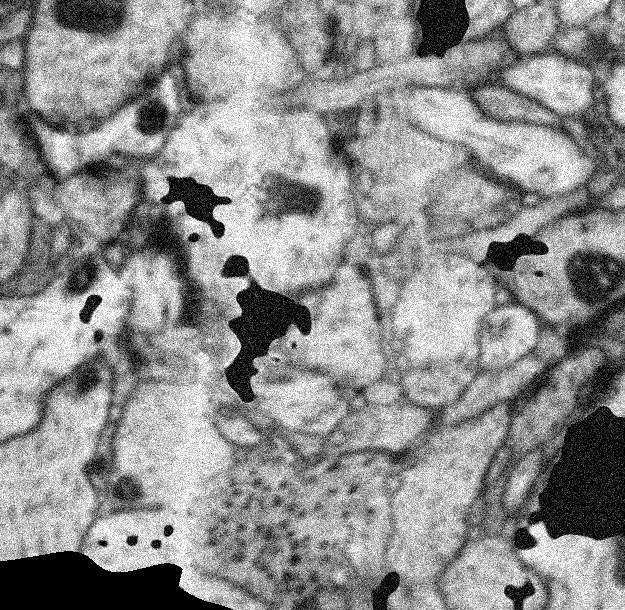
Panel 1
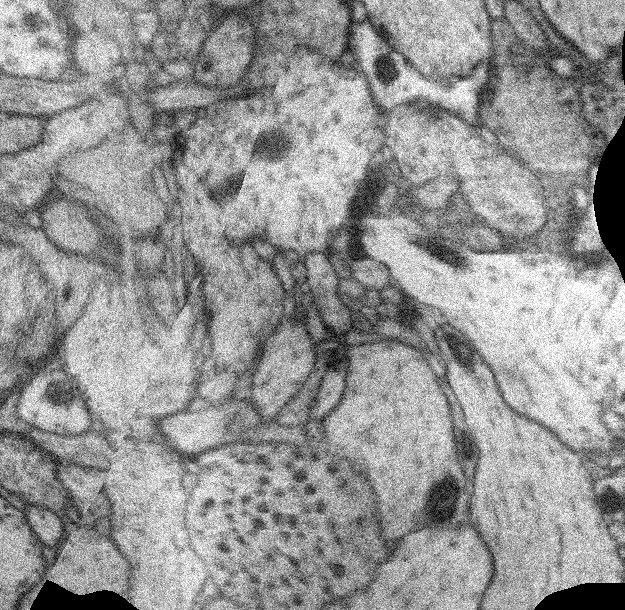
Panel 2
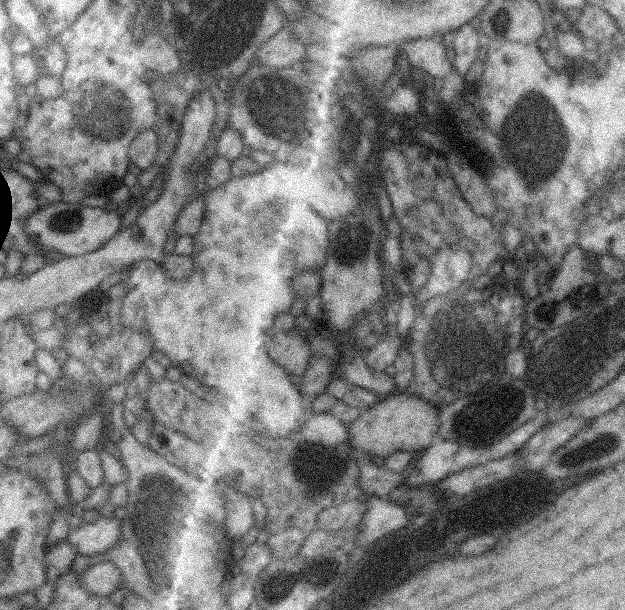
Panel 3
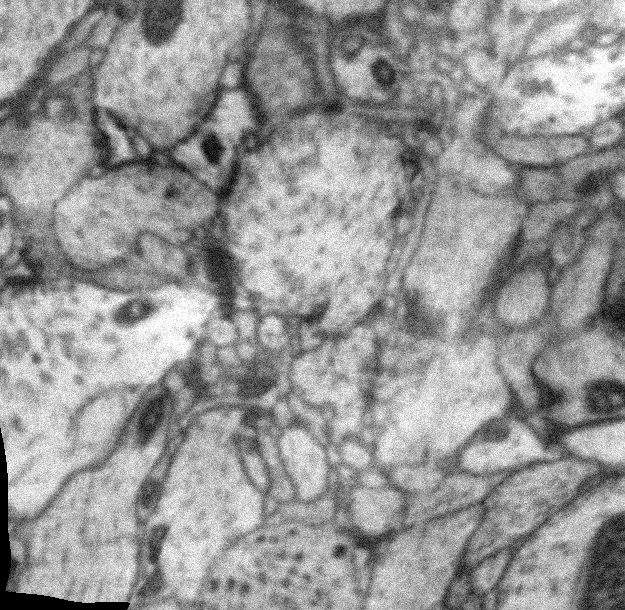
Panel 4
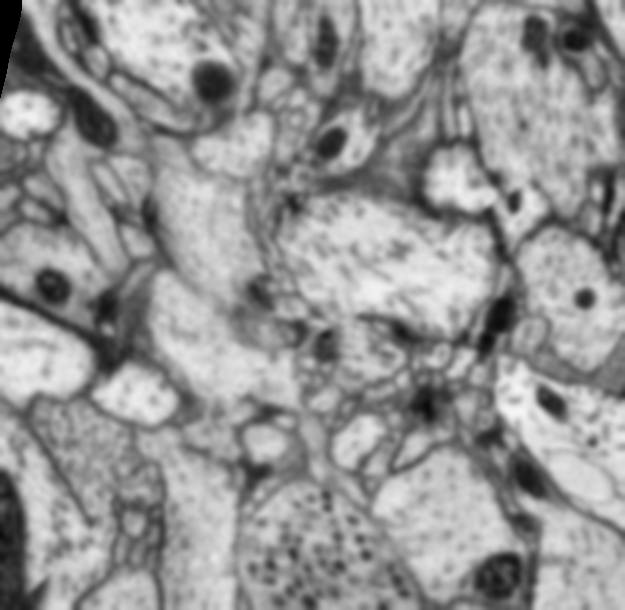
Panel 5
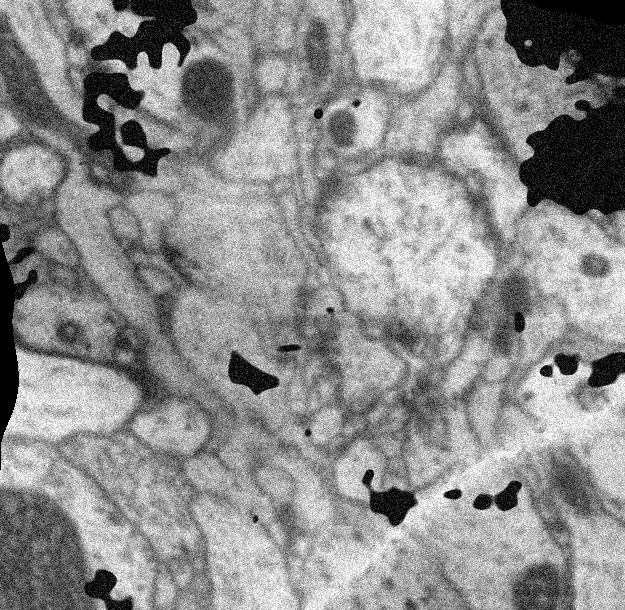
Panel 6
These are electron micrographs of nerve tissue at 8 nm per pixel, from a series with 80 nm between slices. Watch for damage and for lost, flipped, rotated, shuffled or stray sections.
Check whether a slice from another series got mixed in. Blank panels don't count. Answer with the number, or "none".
3

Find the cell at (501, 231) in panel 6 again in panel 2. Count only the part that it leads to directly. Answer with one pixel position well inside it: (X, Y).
(394, 81)

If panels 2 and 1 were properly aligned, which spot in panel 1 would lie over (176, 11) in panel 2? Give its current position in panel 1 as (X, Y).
(319, 15)

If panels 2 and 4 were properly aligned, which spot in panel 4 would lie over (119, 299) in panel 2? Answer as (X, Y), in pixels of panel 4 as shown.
(456, 357)

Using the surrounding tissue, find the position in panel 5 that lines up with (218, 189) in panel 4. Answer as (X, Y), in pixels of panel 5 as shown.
(511, 236)

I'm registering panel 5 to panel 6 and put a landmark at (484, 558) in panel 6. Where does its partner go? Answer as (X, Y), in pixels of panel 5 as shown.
(442, 550)

